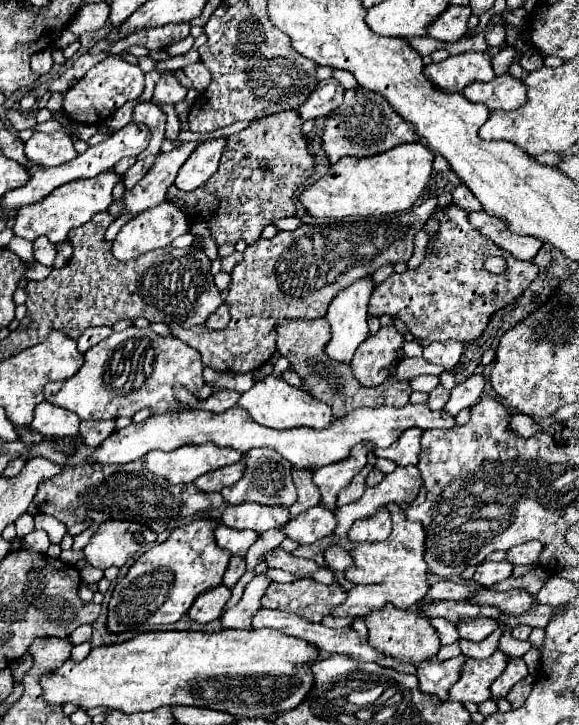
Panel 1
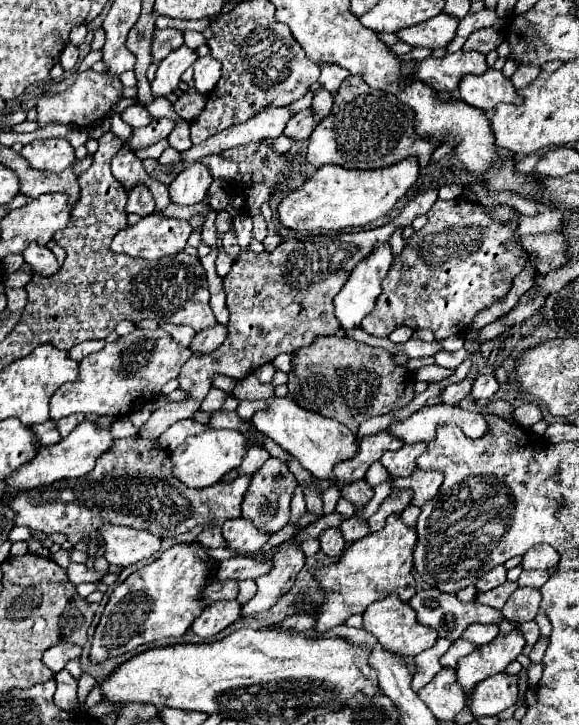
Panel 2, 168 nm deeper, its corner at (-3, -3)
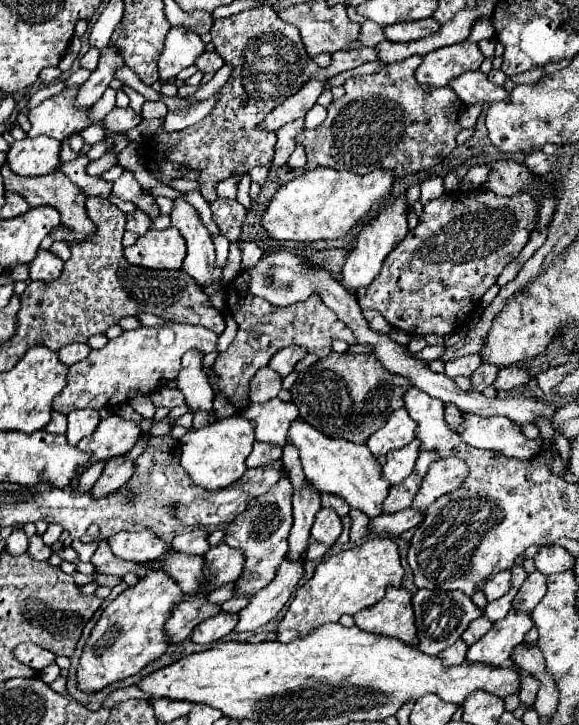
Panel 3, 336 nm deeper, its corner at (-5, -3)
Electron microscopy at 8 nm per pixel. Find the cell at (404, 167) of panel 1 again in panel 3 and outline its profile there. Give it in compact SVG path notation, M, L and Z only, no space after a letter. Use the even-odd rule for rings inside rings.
M316 167L276 191L262 217L262 225L274 239L338 239L344 237L364 215L368 215L374 203L390 195L394 181L396 177L390 169L376 169L368 175L356 175L330 167Z

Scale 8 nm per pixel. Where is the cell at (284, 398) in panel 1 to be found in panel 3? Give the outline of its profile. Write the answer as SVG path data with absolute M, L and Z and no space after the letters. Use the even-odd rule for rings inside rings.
M304 419L292 421L288 429L288 439L300 451L304 475L318 491L340 495L352 509L360 509L368 517L376 517L382 513L382 501L388 497L390 485L380 477L382 467L378 465L378 461L366 445L328 437Z

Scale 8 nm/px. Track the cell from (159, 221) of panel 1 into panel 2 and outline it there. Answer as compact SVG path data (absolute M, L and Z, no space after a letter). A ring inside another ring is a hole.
M156 213L142 217L134 227L126 227L112 241L114 253L142 259L162 259L182 251L188 243L192 227L186 221L166 219Z

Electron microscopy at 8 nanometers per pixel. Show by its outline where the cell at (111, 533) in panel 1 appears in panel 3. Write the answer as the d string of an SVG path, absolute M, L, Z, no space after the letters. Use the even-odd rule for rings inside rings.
M120 531L108 537L108 545L112 553L120 559L134 561L134 563L144 563L144 561L154 561L158 559L164 551L170 547L158 539L152 531Z

